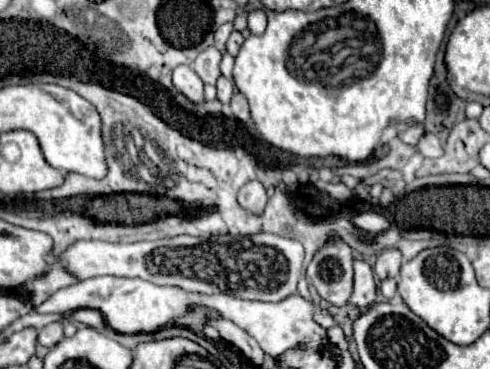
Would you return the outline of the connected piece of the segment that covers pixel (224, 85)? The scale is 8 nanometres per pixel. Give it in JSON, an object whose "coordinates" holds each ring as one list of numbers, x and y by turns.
{"coordinates":[[219,76,219,80,217,80,217,100,223,102,223,104,229,104,231,96,233,96,233,80]]}

